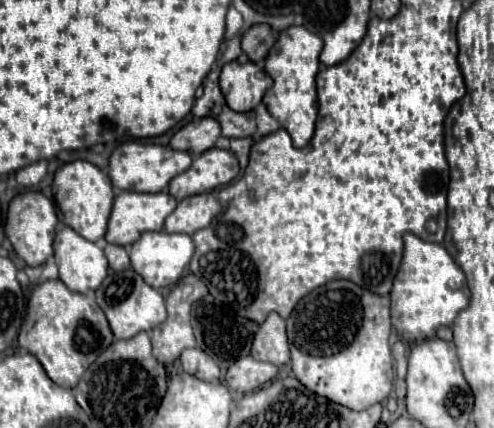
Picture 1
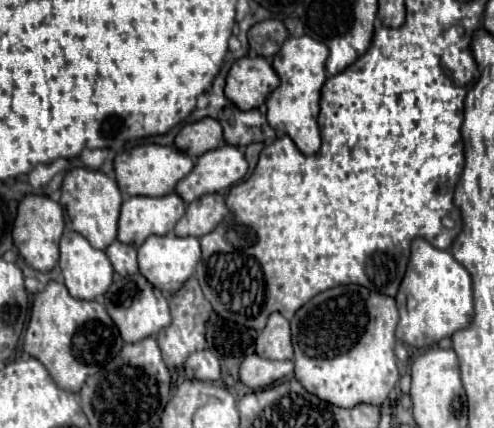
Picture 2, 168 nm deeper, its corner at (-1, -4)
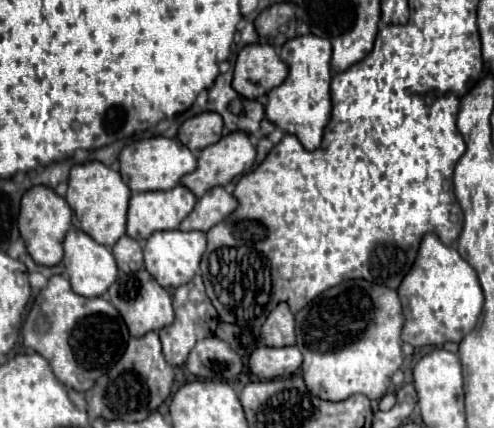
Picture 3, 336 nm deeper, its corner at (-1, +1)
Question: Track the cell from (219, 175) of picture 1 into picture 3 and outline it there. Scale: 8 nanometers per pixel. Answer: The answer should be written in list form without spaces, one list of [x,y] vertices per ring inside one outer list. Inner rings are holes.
[[[231,132],[223,136],[217,144],[211,144],[201,150],[201,156],[197,160],[197,170],[193,170],[191,174],[185,174],[181,178],[181,184],[187,186],[197,198],[201,198],[207,190],[215,186],[227,186],[235,176],[241,176],[243,172],[247,172],[255,162],[255,154],[257,154],[255,146],[251,144],[245,132]]]

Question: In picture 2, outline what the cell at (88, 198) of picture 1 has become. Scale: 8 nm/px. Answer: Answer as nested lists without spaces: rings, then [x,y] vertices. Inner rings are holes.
[[[75,167],[69,173],[65,173],[63,185],[61,185],[61,203],[67,211],[67,217],[71,219],[73,231],[79,231],[93,247],[105,249],[117,239],[117,215],[121,209],[121,193],[115,183],[115,179],[107,177],[101,171]]]

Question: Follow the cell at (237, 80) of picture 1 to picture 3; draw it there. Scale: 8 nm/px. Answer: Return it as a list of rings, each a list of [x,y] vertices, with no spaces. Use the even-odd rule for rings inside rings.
[[[267,42],[247,44],[235,62],[233,88],[245,98],[259,98],[279,86],[289,74],[287,64]]]

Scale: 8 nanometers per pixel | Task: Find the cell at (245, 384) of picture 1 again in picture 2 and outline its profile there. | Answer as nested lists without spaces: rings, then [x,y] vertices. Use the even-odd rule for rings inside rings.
[[[253,353],[253,355],[245,357],[245,361],[241,363],[239,379],[243,385],[247,385],[251,389],[259,389],[259,387],[267,387],[267,385],[283,379],[291,371],[293,371],[291,361],[269,361],[269,359],[261,359],[259,355]]]

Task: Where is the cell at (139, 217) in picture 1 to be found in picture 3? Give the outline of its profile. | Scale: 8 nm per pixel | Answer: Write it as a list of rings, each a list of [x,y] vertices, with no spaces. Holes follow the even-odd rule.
[[[181,184],[171,190],[133,194],[127,214],[127,234],[141,242],[157,230],[177,230],[181,220],[195,208],[195,202],[195,194]]]

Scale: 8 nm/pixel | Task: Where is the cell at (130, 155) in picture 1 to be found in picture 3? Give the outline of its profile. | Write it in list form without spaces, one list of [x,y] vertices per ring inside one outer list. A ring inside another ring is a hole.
[[[145,138],[139,142],[133,142],[121,150],[121,176],[123,182],[133,192],[149,192],[149,190],[169,190],[175,188],[181,178],[197,168],[195,156],[189,152],[187,146],[183,146],[177,138]]]

